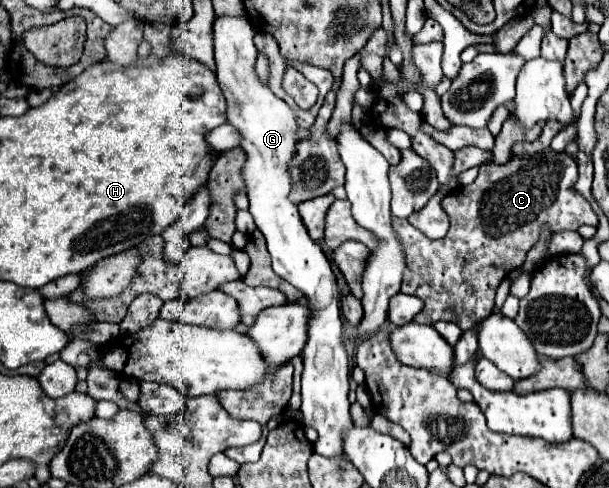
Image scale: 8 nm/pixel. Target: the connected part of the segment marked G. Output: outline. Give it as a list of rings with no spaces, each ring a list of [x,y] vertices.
[[[216,17],[214,21],[214,55],[216,55],[216,77],[222,87],[222,93],[226,97],[226,117],[228,123],[234,125],[242,137],[242,149],[246,153],[246,163],[242,167],[242,179],[246,183],[246,195],[250,199],[250,213],[256,221],[256,227],[262,231],[268,243],[268,251],[272,255],[272,269],[298,287],[306,299],[308,307],[312,311],[308,321],[308,343],[302,351],[304,359],[304,373],[302,373],[302,417],[304,425],[310,425],[318,431],[318,441],[314,445],[314,451],[322,457],[338,459],[344,455],[344,433],[346,429],[352,429],[352,417],[350,417],[350,403],[348,403],[348,357],[342,341],[342,321],[340,321],[340,309],[338,309],[338,285],[336,275],[332,271],[330,259],[322,251],[318,243],[306,233],[306,225],[302,225],[302,217],[298,213],[298,205],[288,199],[292,191],[292,177],[288,171],[290,157],[294,157],[294,149],[298,145],[298,117],[294,115],[294,109],[282,99],[278,99],[256,75],[254,65],[258,51],[254,47],[254,27],[246,17]]]

